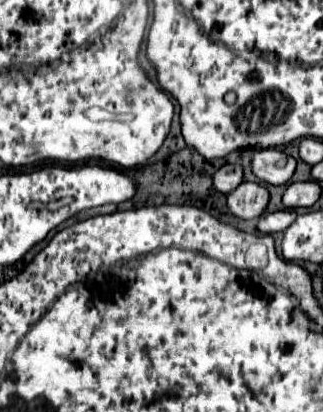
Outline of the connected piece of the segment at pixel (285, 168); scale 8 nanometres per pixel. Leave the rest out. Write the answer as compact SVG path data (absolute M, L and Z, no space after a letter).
M259 149L251 159L253 175L269 185L285 185L291 179L295 165L297 161L279 149Z

